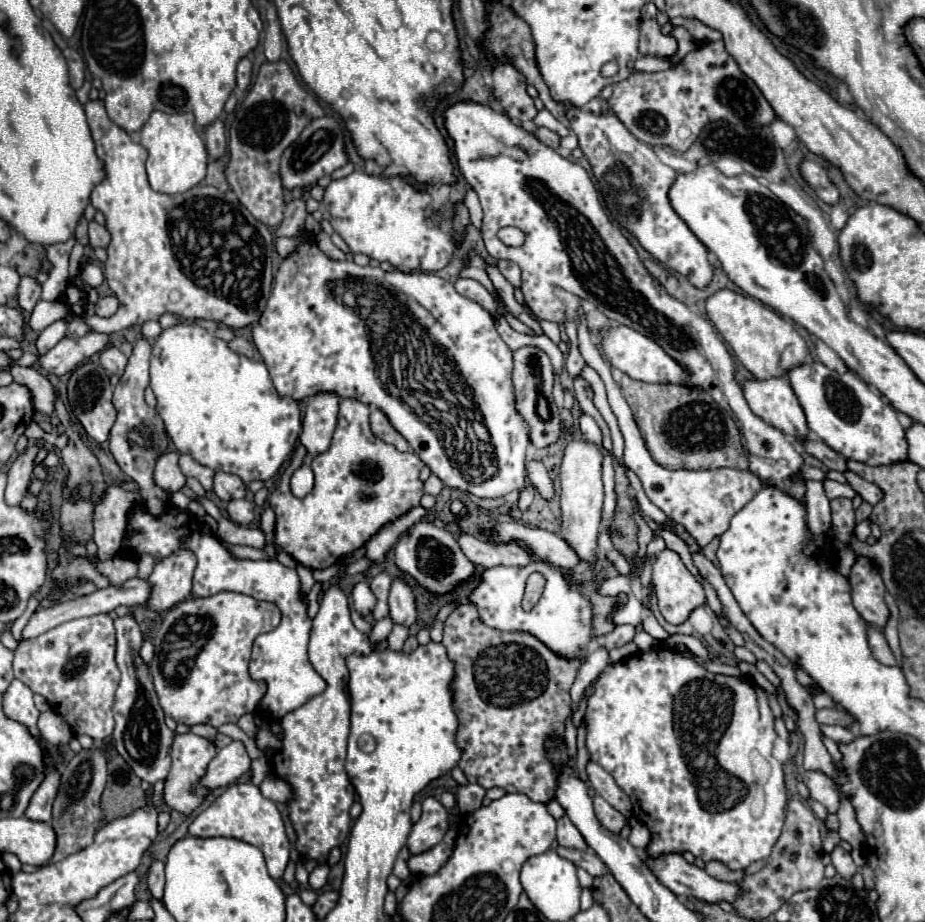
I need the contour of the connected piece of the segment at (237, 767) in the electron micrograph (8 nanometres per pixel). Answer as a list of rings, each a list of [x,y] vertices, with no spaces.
[[[230,742],[228,746],[220,748],[218,754],[206,768],[206,774],[200,778],[200,786],[206,790],[226,788],[228,784],[236,782],[242,774],[250,770],[250,758],[242,742]]]

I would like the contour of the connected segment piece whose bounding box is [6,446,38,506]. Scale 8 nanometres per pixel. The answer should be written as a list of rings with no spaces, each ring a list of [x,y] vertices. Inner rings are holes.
[[[30,446],[24,454],[16,458],[16,462],[8,470],[8,486],[6,486],[6,504],[18,506],[24,498],[24,492],[30,482],[30,474],[34,468],[34,456],[38,452],[38,446]]]

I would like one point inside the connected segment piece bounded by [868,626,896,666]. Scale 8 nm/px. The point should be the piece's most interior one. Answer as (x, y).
(881, 651)

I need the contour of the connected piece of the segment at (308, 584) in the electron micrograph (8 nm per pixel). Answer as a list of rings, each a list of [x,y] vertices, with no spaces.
[[[298,564],[298,576],[300,576],[300,582],[302,582],[302,592],[310,592],[310,588],[314,586],[314,576],[312,576],[312,570]]]

